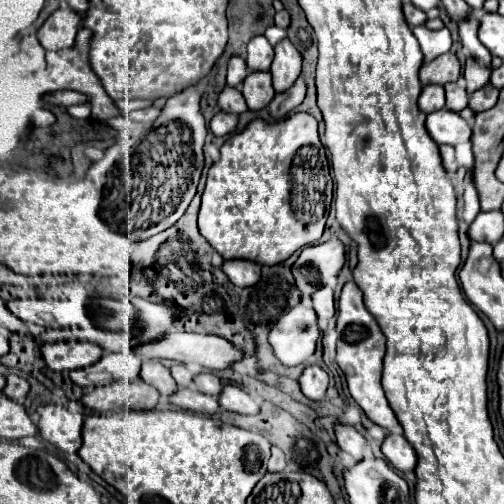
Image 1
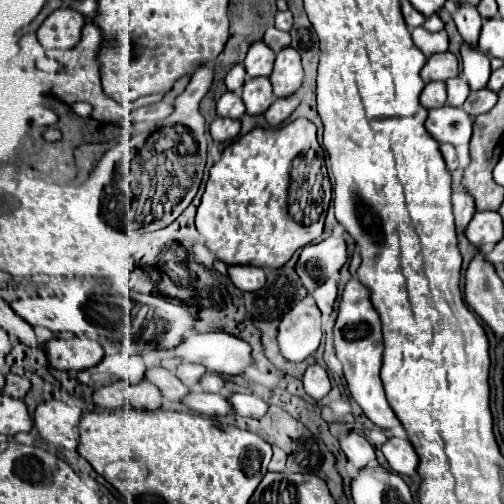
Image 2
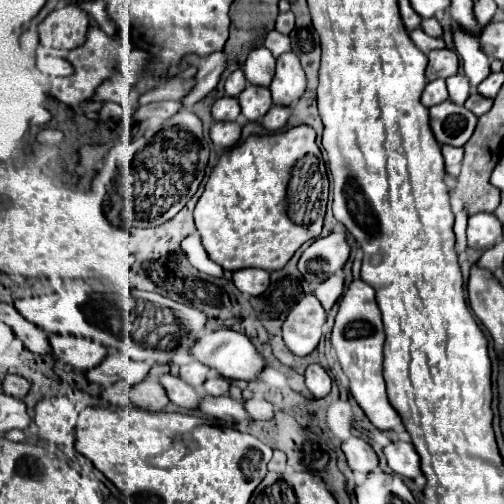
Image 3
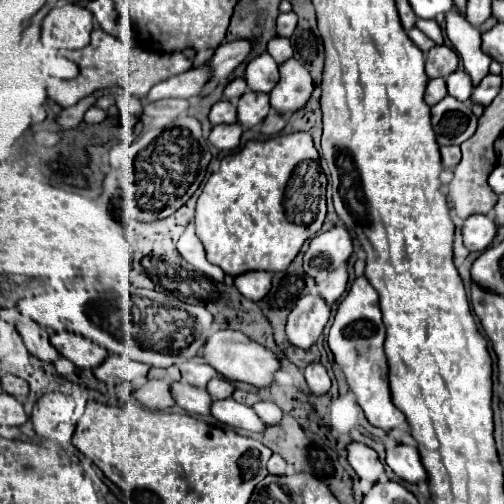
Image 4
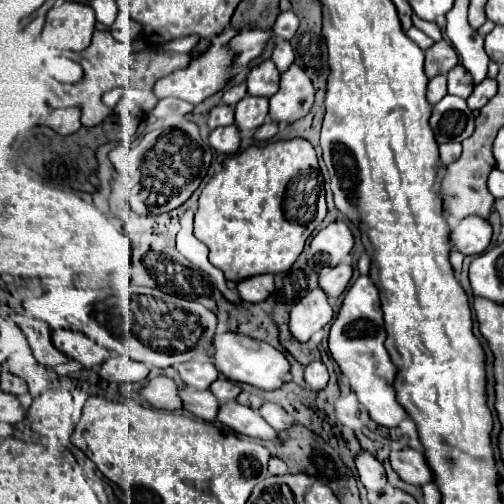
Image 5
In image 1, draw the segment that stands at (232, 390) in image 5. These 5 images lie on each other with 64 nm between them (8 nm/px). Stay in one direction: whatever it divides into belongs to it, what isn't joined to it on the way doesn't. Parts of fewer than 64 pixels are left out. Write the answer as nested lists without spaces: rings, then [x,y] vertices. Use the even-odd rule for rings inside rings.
[[[202,372],[202,374],[198,374],[194,378],[194,386],[200,392],[204,392],[204,394],[214,394],[214,396],[220,394],[220,390],[222,390],[222,382],[220,382],[220,378],[214,372]]]

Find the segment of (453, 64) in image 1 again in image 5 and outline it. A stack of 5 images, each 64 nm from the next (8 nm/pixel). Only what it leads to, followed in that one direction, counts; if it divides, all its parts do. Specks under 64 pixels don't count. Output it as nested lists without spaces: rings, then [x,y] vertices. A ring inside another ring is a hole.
[[[440,40],[434,46],[426,48],[424,54],[426,54],[426,76],[428,78],[434,78],[438,74],[448,74],[458,64],[458,54],[446,40]]]

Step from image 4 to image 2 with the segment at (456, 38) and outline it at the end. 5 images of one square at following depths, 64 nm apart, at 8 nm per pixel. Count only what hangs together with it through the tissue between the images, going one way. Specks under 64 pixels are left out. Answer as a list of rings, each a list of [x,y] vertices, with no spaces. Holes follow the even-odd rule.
[[[462,42],[460,46],[460,56],[464,64],[464,76],[470,78],[470,86],[474,90],[485,88],[491,75],[490,58],[480,50],[474,50],[466,42]]]

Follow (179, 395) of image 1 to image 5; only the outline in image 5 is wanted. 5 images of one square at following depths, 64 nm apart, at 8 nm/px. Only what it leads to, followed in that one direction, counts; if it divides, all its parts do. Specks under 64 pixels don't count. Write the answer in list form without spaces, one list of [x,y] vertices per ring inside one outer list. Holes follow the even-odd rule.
[[[228,402],[222,404],[220,412],[218,412],[218,420],[222,424],[226,424],[228,428],[250,436],[250,438],[258,438],[258,440],[274,440],[278,438],[278,432],[252,408],[242,406],[238,402]]]

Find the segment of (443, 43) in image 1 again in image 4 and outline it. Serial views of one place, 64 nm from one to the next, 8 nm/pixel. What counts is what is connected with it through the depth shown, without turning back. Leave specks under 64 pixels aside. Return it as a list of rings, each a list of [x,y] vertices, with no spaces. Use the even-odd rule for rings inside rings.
[[[416,26],[412,30],[408,30],[408,36],[412,38],[412,42],[422,50],[422,52],[428,52],[432,46],[434,46],[434,40],[430,40],[424,32],[420,32]]]

